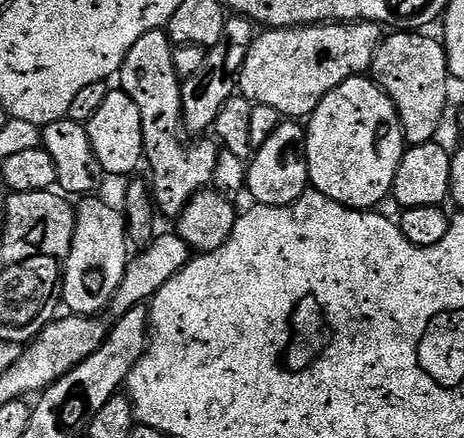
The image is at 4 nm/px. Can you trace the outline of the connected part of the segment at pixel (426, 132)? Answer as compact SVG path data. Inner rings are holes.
M392 32L381 41L372 61L370 77L385 90L396 105L404 140L408 146L433 141L440 130L444 109L448 106L448 57L443 41L427 38L424 32Z

